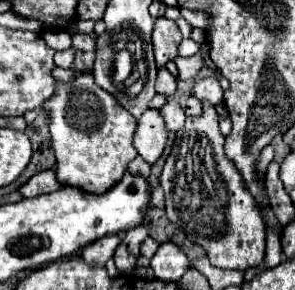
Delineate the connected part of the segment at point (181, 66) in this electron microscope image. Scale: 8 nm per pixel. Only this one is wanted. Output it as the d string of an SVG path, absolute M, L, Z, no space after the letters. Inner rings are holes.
M207 39L203 41L201 51L197 55L175 57L175 65L177 65L177 71L179 71L179 79L181 81L191 81L191 79L197 77L197 73L205 67L205 59L203 59L205 53L209 53L209 41Z

